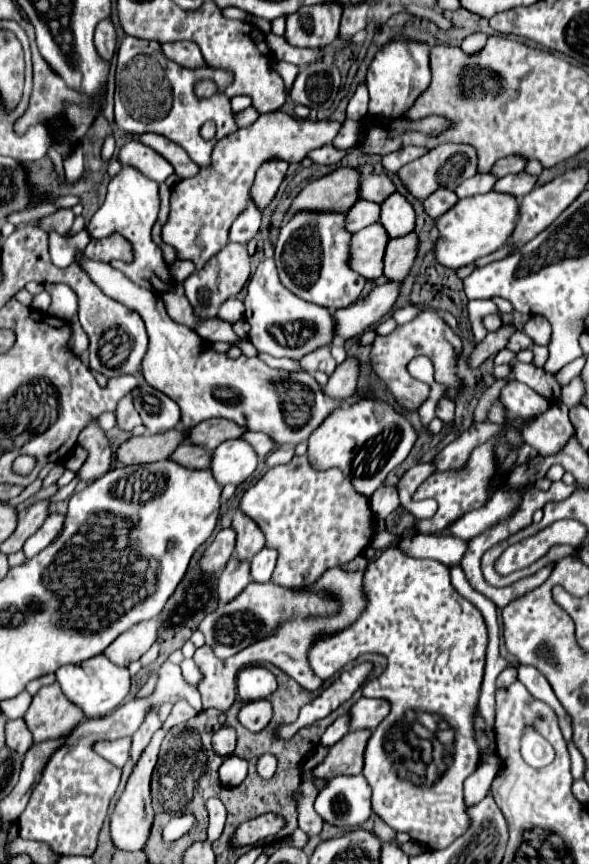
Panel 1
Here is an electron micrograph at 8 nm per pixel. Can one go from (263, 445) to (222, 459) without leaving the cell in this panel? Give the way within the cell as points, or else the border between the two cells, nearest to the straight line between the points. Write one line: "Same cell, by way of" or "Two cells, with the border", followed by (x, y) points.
Two cells, with the border (242, 438), (245, 439), (246, 442), (249, 442), (250, 446), (253, 446), (255, 453), (257, 453), (260, 459)

